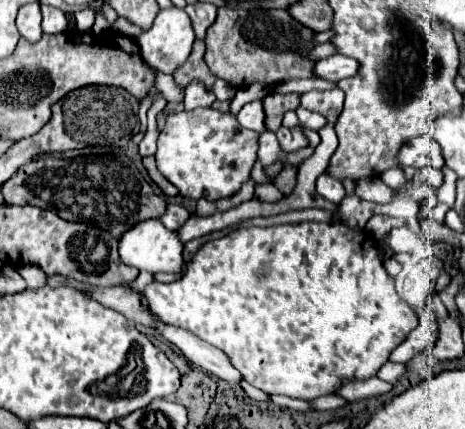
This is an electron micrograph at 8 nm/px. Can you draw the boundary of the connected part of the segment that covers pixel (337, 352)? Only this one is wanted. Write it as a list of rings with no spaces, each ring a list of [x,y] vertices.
[[[300,222],[300,224],[280,224],[270,228],[242,228],[234,230],[224,238],[210,240],[198,248],[198,252],[192,256],[184,276],[176,282],[162,284],[152,282],[146,286],[144,294],[150,302],[150,310],[160,316],[164,322],[172,326],[180,326],[184,330],[192,330],[198,338],[214,344],[216,348],[224,350],[230,356],[230,362],[244,374],[244,380],[252,386],[268,392],[268,394],[284,394],[290,398],[300,400],[316,400],[320,396],[330,396],[336,392],[336,386],[344,382],[344,378],[368,378],[376,376],[380,366],[388,362],[392,350],[404,342],[404,338],[416,328],[416,312],[408,306],[404,298],[398,296],[394,278],[386,272],[380,254],[378,254],[378,242],[370,238],[368,232],[358,232],[344,222]]]

